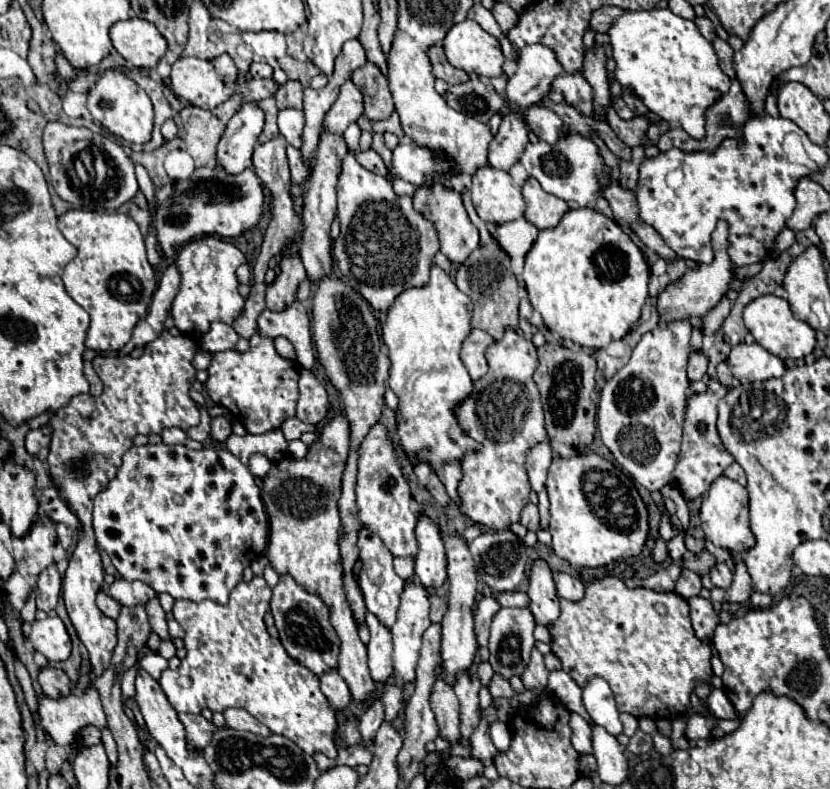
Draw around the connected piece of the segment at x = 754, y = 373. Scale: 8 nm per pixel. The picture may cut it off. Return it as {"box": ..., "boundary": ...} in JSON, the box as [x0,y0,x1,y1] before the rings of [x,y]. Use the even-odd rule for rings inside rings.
{"box":[726,343,786,383],"boundary":[[[740,343],[736,345],[728,359],[726,359],[732,375],[742,383],[754,383],[754,381],[764,381],[772,377],[782,377],[786,373],[786,365],[780,357],[768,353],[764,347],[758,343]]]}

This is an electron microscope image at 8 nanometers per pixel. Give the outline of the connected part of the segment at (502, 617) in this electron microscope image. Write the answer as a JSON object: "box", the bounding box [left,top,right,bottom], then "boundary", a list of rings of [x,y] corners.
{"box":[490,607,534,679],"boundary":[[[514,607],[514,609],[500,609],[496,617],[492,619],[492,629],[490,629],[490,665],[494,673],[498,673],[504,679],[510,679],[512,675],[522,675],[528,661],[530,661],[530,651],[534,647],[534,617],[528,613],[528,607]]]}

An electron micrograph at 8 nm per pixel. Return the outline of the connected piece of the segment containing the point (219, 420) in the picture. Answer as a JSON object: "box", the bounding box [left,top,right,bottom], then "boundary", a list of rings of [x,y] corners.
{"box":[212,415,232,443],"boundary":[[[220,415],[220,417],[214,417],[212,419],[212,435],[220,441],[220,443],[224,443],[226,439],[228,439],[228,435],[232,433],[230,431],[230,419],[226,417],[226,415]]]}

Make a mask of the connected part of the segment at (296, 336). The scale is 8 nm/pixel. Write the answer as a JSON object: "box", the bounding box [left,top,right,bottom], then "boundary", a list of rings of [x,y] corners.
{"box":[258,301,314,369],"boundary":[[[294,301],[284,313],[272,313],[264,309],[258,317],[258,333],[262,337],[282,335],[296,349],[296,361],[304,369],[312,369],[314,347],[310,335],[310,317],[300,301]]]}

